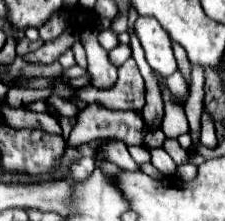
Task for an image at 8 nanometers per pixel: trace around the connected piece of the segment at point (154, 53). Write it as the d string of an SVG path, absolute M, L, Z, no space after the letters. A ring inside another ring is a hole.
M139 17L135 23L135 33L141 39L141 45L145 49L147 63L155 73L163 77L163 81L177 71L177 63L171 49L169 33L157 23L153 17Z

